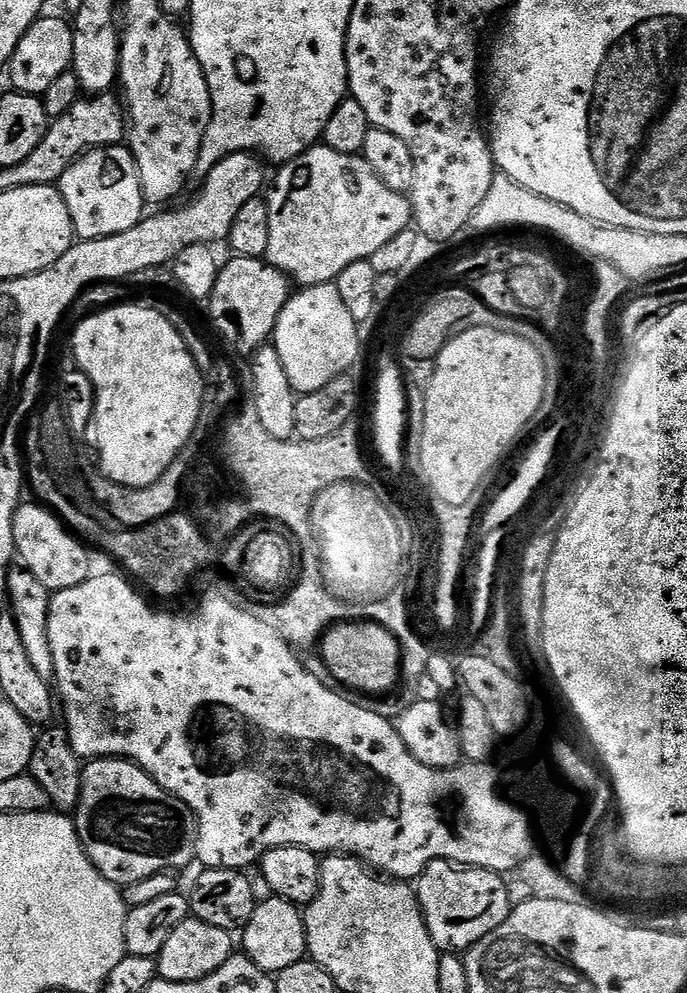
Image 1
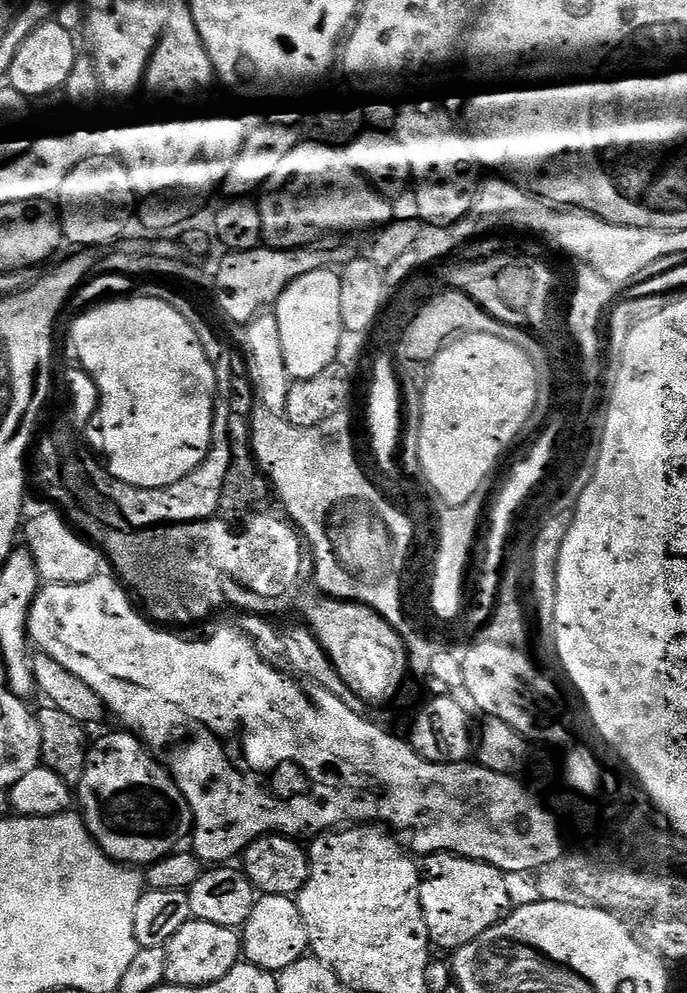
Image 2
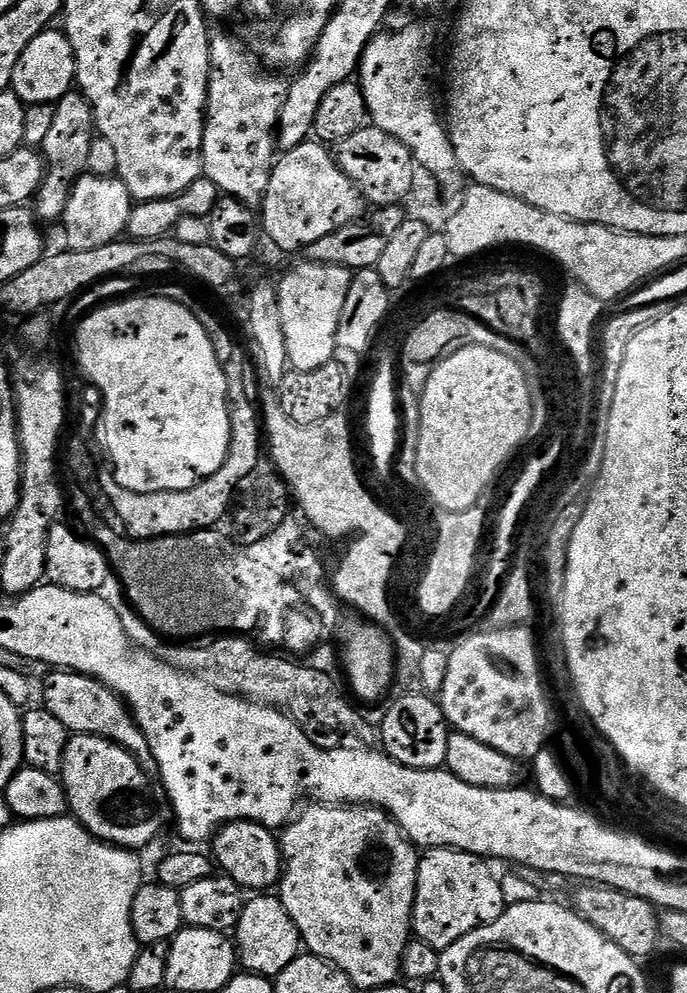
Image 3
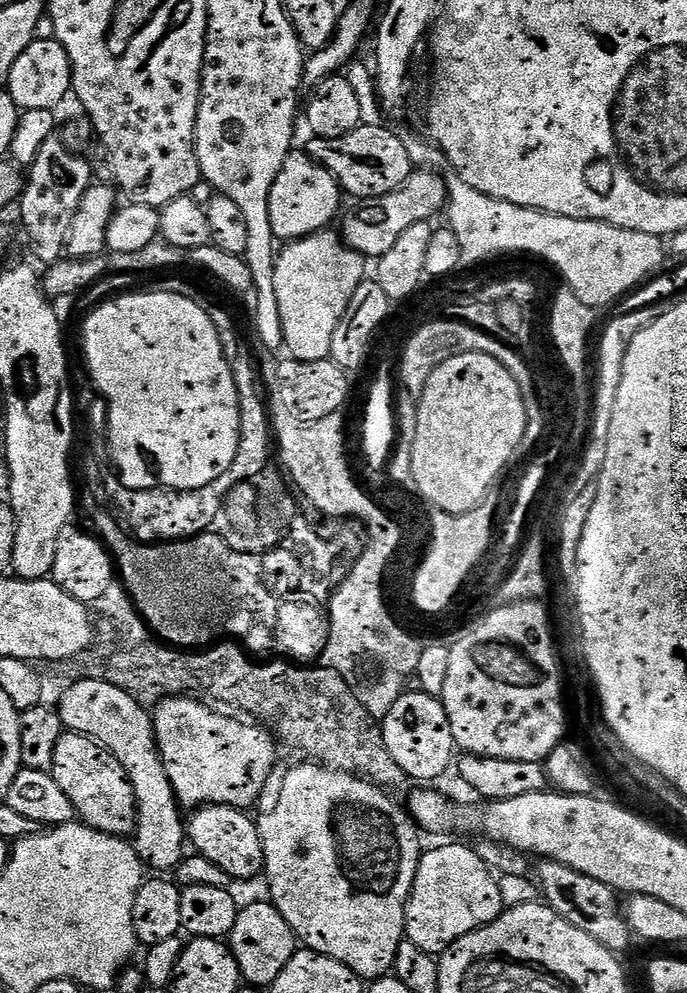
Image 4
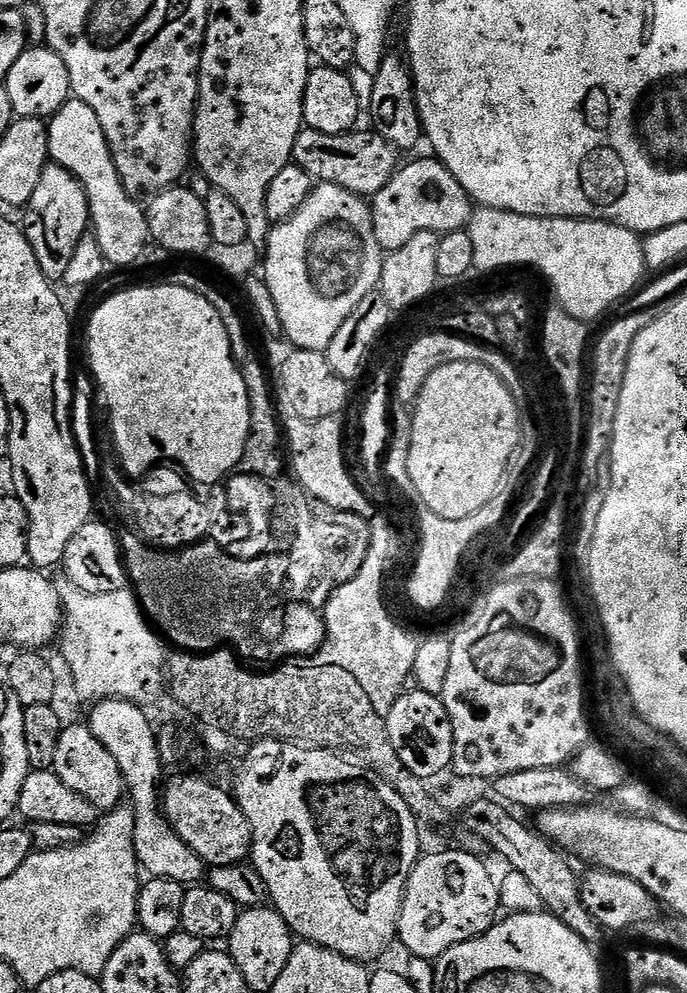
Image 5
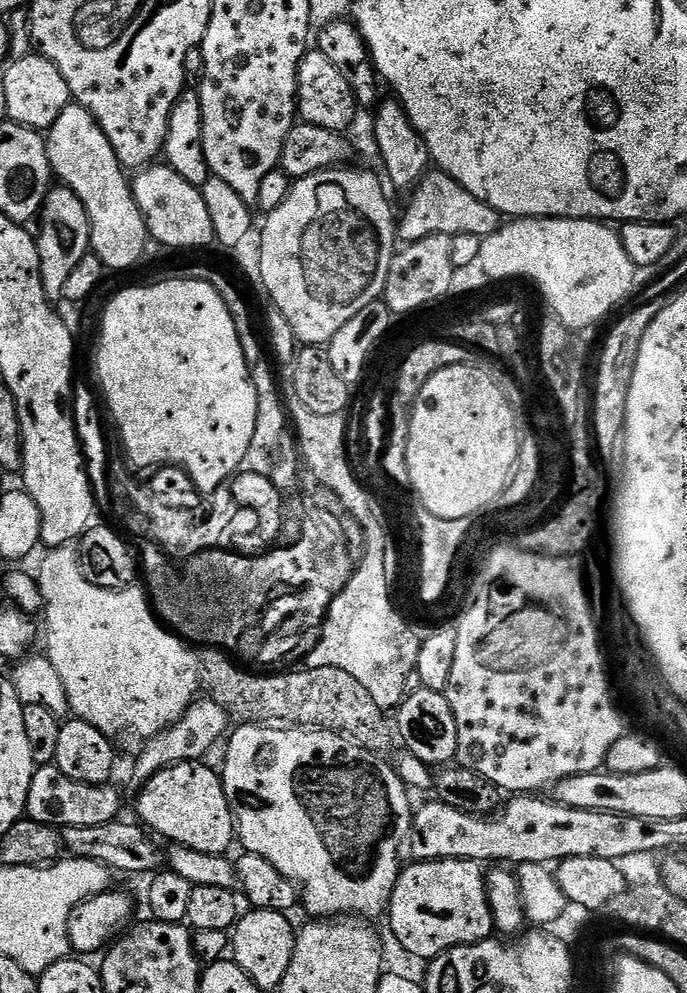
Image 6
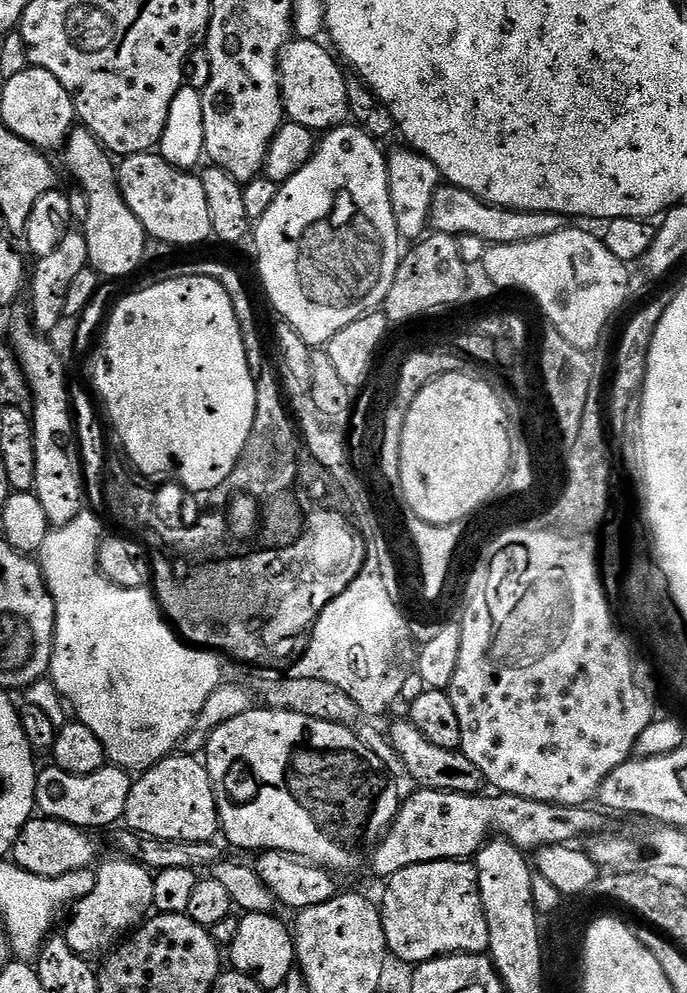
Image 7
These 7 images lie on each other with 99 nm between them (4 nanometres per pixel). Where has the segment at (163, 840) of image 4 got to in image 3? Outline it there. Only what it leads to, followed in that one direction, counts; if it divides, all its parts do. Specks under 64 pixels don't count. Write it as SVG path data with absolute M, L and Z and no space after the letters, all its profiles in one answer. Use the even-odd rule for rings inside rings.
M56 670L51 674L53 676L44 684L42 704L54 718L58 718L59 724L64 725L69 733L101 736L119 744L121 748L127 748L133 754L145 751L144 735L136 725L136 717L113 688L107 688L101 680L92 676L81 676L67 670Z

